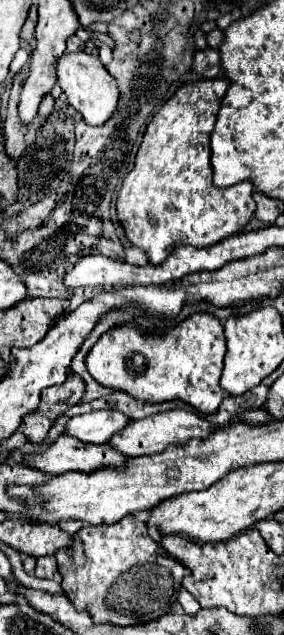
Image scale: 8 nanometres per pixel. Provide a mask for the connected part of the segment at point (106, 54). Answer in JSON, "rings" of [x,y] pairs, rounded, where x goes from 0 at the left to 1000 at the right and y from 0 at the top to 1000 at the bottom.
{"rings":[[[320,58],[317,63],[345,74],[349,93],[377,106],[398,93],[394,77],[335,58]]]}

